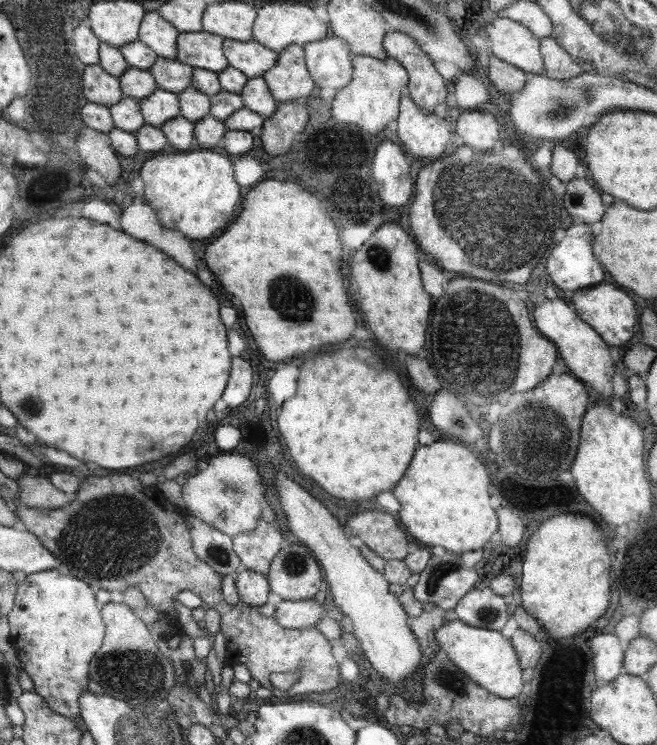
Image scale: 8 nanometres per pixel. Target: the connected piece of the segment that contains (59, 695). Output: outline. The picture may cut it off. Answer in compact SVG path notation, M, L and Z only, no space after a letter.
M57 569L38 572L18 585L16 602L7 618L10 642L34 683L34 692L45 697L58 714L71 719L80 717L81 696L89 690L89 666L105 638L105 620L100 616L94 592L85 581L62 576Z

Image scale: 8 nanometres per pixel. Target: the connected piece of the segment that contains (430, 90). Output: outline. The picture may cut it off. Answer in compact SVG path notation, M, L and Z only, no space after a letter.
M388 32L384 47L390 58L400 61L408 69L408 95L425 109L426 113L435 112L434 109L444 102L448 92L444 80L432 66L429 54L414 38L400 32Z

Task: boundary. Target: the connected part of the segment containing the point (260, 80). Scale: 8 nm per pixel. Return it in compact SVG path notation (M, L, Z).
M263 76L249 79L249 82L245 84L241 97L246 108L264 119L273 116L278 108L278 101L272 96Z

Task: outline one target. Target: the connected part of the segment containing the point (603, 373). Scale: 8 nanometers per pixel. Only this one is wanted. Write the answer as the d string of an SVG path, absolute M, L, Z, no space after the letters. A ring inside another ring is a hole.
M562 298L556 300L542 299L538 306L534 307L534 320L537 328L541 329L544 335L557 344L558 352L562 360L570 369L571 374L580 381L585 381L594 388L598 394L604 397L612 397L612 376L614 376L614 362L610 356L610 348L605 339L588 322L583 321Z

